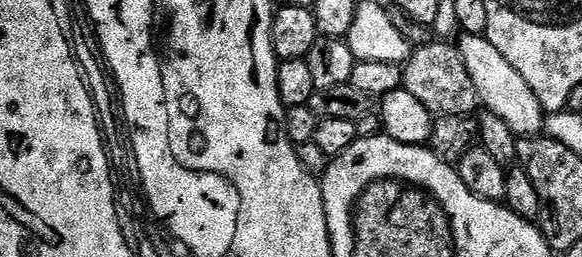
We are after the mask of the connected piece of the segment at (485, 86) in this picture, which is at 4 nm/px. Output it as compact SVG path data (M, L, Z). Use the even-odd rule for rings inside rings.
M463 35L461 39L462 41L457 41L456 47L458 53L464 58L464 66L468 66L468 74L472 77L472 86L476 86L478 91L479 105L485 111L496 114L496 118L508 122L515 137L539 135L544 128L544 113L536 94L532 94L532 86L528 86L528 82L524 82L524 78L520 78L519 72L512 67L512 62L508 62L508 58L504 58L504 54L500 54L500 50L496 50L496 46L492 46L492 42L485 36Z

